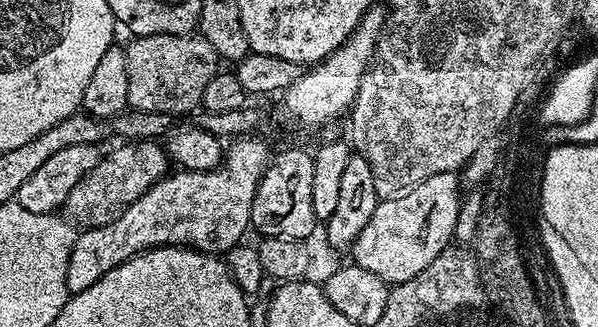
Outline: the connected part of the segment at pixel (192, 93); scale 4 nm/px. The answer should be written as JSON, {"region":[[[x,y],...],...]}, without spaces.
{"region":[[[148,34],[135,36],[125,45],[128,68],[128,105],[136,112],[190,112],[202,103],[204,89],[220,71],[216,50],[201,34],[181,36],[180,34]]]}

